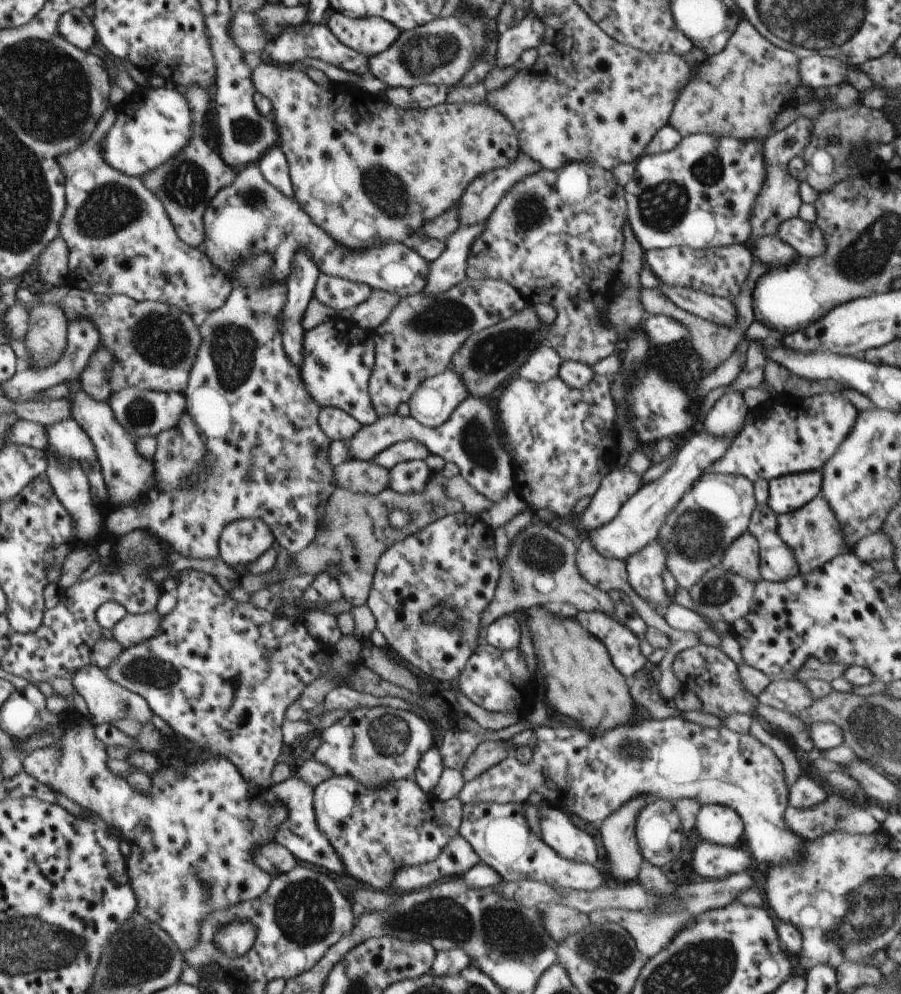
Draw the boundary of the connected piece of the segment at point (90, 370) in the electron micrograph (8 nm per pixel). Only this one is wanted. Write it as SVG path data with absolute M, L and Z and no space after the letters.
M100 346L92 353L88 364L84 367L79 380L82 390L91 399L108 402L112 395L109 382L105 377L107 368L112 361L113 354L108 349Z

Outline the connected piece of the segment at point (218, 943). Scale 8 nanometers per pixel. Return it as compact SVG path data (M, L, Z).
M231 920L213 936L215 946L231 959L244 956L255 943L257 928L249 920Z

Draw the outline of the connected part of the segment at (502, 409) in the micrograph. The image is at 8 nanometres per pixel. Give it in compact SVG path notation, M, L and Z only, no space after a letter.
M594 375L593 379L588 382L586 386L581 389L575 389L568 386L559 376L552 380L535 383L529 380L524 380L522 377L511 379L506 386L503 386L502 394L498 400L498 416L500 416L500 425L504 428L506 440L508 440L508 446L510 446L510 452L512 452L513 458L513 474L516 475L516 482L520 482L523 486L523 491L518 492L520 496L527 502L528 507L536 514L540 509L548 509L556 515L557 518L563 520L569 520L573 515L572 509L576 502L581 498L591 498L598 490L602 479L614 468L617 468L618 460L617 456L620 454L620 448L618 447L618 426L617 426L617 406L611 393L612 380L604 375Z

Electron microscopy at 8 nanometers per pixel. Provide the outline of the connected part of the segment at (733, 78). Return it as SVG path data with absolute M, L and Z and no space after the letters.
M742 18L728 39L724 50L708 56L695 69L695 75L675 100L669 125L674 127L683 137L706 133L717 137L729 136L746 141L765 142L768 136L774 135L772 124L776 120L776 116L784 108L797 103L795 99L798 101L798 96L795 96L795 91L798 87L805 88L799 73L800 61L801 53L789 48L781 49L772 44L746 18Z

